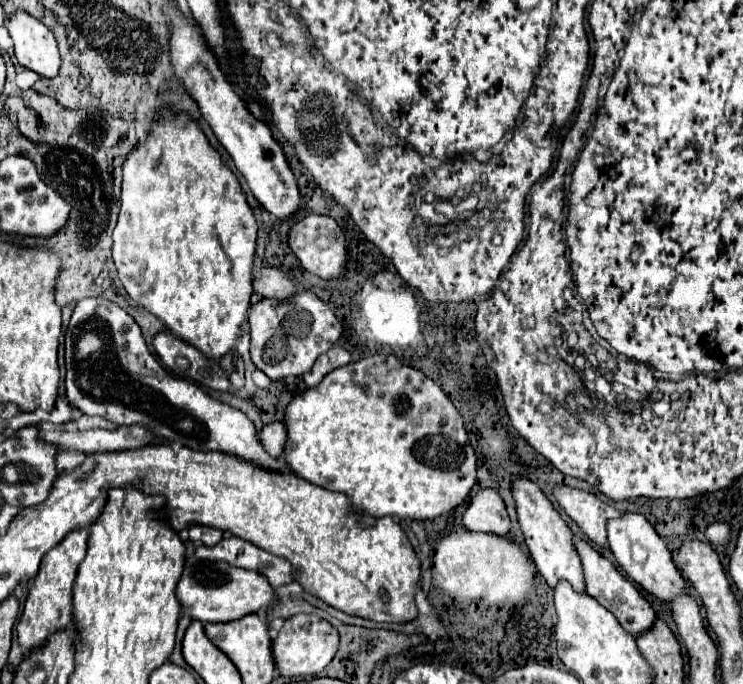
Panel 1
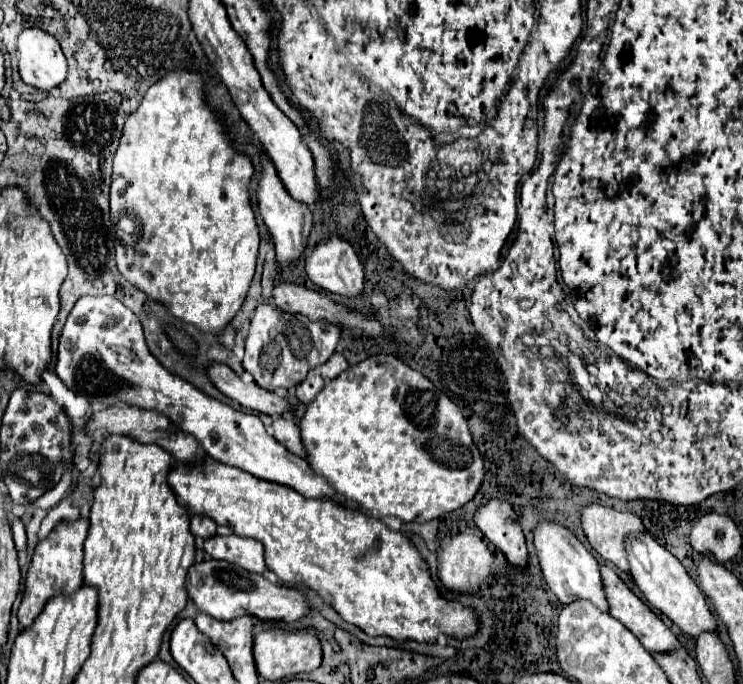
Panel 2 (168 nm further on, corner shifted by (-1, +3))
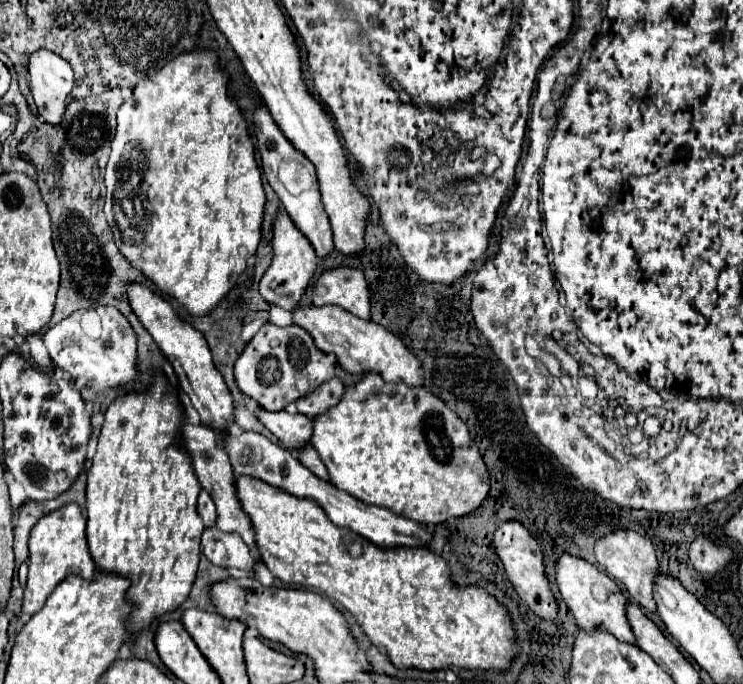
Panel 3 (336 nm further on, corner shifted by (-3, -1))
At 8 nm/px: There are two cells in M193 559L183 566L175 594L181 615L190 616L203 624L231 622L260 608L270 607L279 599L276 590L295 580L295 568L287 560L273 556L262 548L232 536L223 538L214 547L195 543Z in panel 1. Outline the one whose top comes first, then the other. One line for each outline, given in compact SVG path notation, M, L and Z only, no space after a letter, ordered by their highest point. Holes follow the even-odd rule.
M236 536L223 538L214 547L195 543L195 548L195 559L227 562L237 568L255 570L267 578L275 591L295 580L295 568L287 560L273 556L251 542L246 542Z
M187 559L175 590L181 607L181 615L190 616L203 624L231 622L260 608L270 607L279 599L267 578L255 570L237 568L227 562Z

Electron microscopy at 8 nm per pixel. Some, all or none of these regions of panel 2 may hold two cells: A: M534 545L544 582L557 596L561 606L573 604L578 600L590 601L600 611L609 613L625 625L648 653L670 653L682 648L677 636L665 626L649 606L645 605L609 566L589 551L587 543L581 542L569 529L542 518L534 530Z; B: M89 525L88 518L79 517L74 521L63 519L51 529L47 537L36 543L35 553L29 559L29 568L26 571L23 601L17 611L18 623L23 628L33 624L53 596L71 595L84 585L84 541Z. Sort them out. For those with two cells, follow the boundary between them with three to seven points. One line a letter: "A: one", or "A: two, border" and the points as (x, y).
A: two, border (601, 562), (599, 564), (599, 574), (604, 588), (605, 599), (609, 607), (608, 612)
B: one

